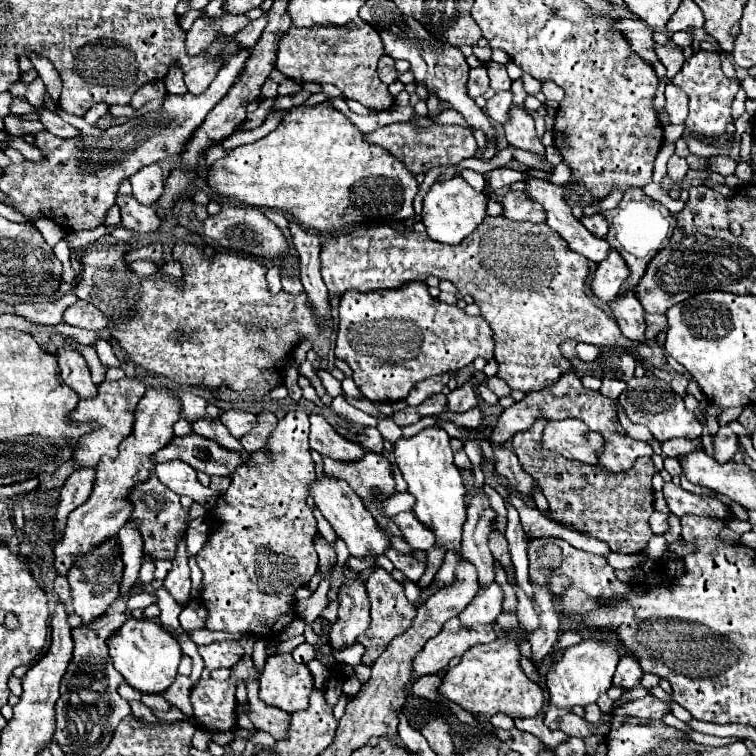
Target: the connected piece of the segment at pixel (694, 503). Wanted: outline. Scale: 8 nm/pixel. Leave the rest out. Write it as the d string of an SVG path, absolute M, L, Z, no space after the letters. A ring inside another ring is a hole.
M665 482L663 494L665 494L665 500L669 504L669 510L679 518L687 516L687 514L695 514L695 516L727 520L731 516L729 508L723 502L719 502L717 498L707 496L707 494L687 492L673 482Z

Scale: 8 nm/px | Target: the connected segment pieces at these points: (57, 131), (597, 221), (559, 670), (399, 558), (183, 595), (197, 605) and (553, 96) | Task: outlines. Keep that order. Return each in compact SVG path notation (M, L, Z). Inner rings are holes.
M47 106L35 108L35 114L39 114L41 124L55 136L59 138L73 138L73 136L81 136L81 132L77 128L73 128L71 124L67 124L65 120L61 120L55 112L51 112Z
M601 214L583 216L583 218L581 218L581 222L583 222L583 226L585 226L593 236L597 236L597 238L603 238L603 236L607 234L609 222L607 222L607 218L605 218L605 216L601 216Z
M585 638L581 644L567 648L545 676L549 694L551 694L549 696L551 704L567 710L571 710L575 704L579 706L593 704L599 698L599 694L611 688L613 672L619 658L621 658L621 650L615 644L603 642L599 638Z
M391 546L391 548L387 548L385 554L387 554L387 558L395 564L395 568L401 570L411 582L417 582L417 580L423 576L425 564L423 564L421 560L417 560L413 552L411 552L411 554L405 554L405 552L399 552L399 550L395 550L395 548Z
M183 538L183 544L179 544L179 552L175 552L175 560L173 560L173 568L167 574L167 578L163 580L163 586L171 592L171 596L177 602L185 602L189 596L189 588L191 588L191 580L189 580L189 566L187 566L187 544Z
M192 602L187 608L181 610L181 614L179 614L179 622L181 622L181 628L183 628L185 632L205 628L205 621L208 617L208 612L202 605L203 604L200 602Z
M543 82L541 84L541 92L545 94L547 100L555 100L555 102L563 100L563 90L557 84L553 84L553 82Z

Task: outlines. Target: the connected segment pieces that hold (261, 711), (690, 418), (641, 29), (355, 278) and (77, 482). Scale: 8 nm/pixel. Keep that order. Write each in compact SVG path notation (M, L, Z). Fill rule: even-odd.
M257 682L249 684L249 688L247 688L247 694L249 694L249 720L253 722L253 726L257 730L269 732L279 742L287 736L287 726L291 726L291 718L289 718L287 712L263 704L263 700L259 698L257 692L259 692L259 684Z
M651 374L629 380L625 392L619 396L617 402L625 408L625 414L633 424L647 426L649 432L653 434L653 438L657 438L659 442L665 442L671 438L689 438L689 440L701 438L703 426L697 422L695 414L685 408L683 398L679 394L675 394L667 382L663 382Z
M629 18L629 20L619 20L615 24L615 28L619 28L619 32L623 32L623 36L627 36L627 42L631 44L631 50L635 54L639 54L647 62L655 62L657 60L655 52L651 50L653 34L651 34L647 24L643 24L637 18Z
M487 216L481 226L471 234L467 236L467 240L459 246L447 246L447 244L439 244L435 240L431 240L427 234L423 232L415 232L415 230L405 230L405 232L397 232L389 226L357 226L353 228L351 232L343 232L343 234L333 234L331 238L327 238L321 246L321 276L323 276L323 282L327 286L327 292L329 292L329 300L337 298L337 296L343 296L343 292L347 290L363 290L363 292L371 292L371 290L379 290L379 288L387 288L387 290L393 290L393 288L403 288L411 282L425 282L427 276L437 276L439 280L449 280L457 286L459 294L469 294L475 304L479 306L481 310L481 316L489 322L491 330L493 330L493 340L495 340L495 360L499 364L499 372L497 376L503 378L513 390L521 390L525 394L529 392L537 392L539 388L547 388L547 384L553 384L555 380L559 380L559 376L563 376L567 370L573 370L573 362L563 358L561 352L559 352L559 344L561 344L561 338L571 338L571 340L577 340L577 342L589 342L589 344L597 344L597 346L605 346L609 348L607 352L623 352L627 348L627 340L625 336L621 334L617 322L603 310L599 308L597 304L597 298L593 294L589 294L587 290L587 284L589 284L589 262L587 258L579 256L577 252L573 252L567 242L557 234L553 232L547 224L533 224L533 222L513 222L513 220L507 220L505 216Z
M83 468L83 472L81 470L73 472L67 478L67 482L63 484L61 494L59 494L59 506L57 506L57 512L55 512L53 536L51 536L51 542L49 542L51 546L57 544L63 538L63 528L65 528L67 516L87 500L87 496L91 494L93 482L95 482L95 470Z

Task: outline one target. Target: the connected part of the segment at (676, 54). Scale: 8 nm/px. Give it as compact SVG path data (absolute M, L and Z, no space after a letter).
M655 42L655 52L657 52L661 64L667 68L667 78L669 78L669 80L671 80L671 78L681 70L681 66L685 64L685 58L683 58L683 54L681 54L681 48L675 46L673 42L667 42L667 44L661 44L661 46Z

